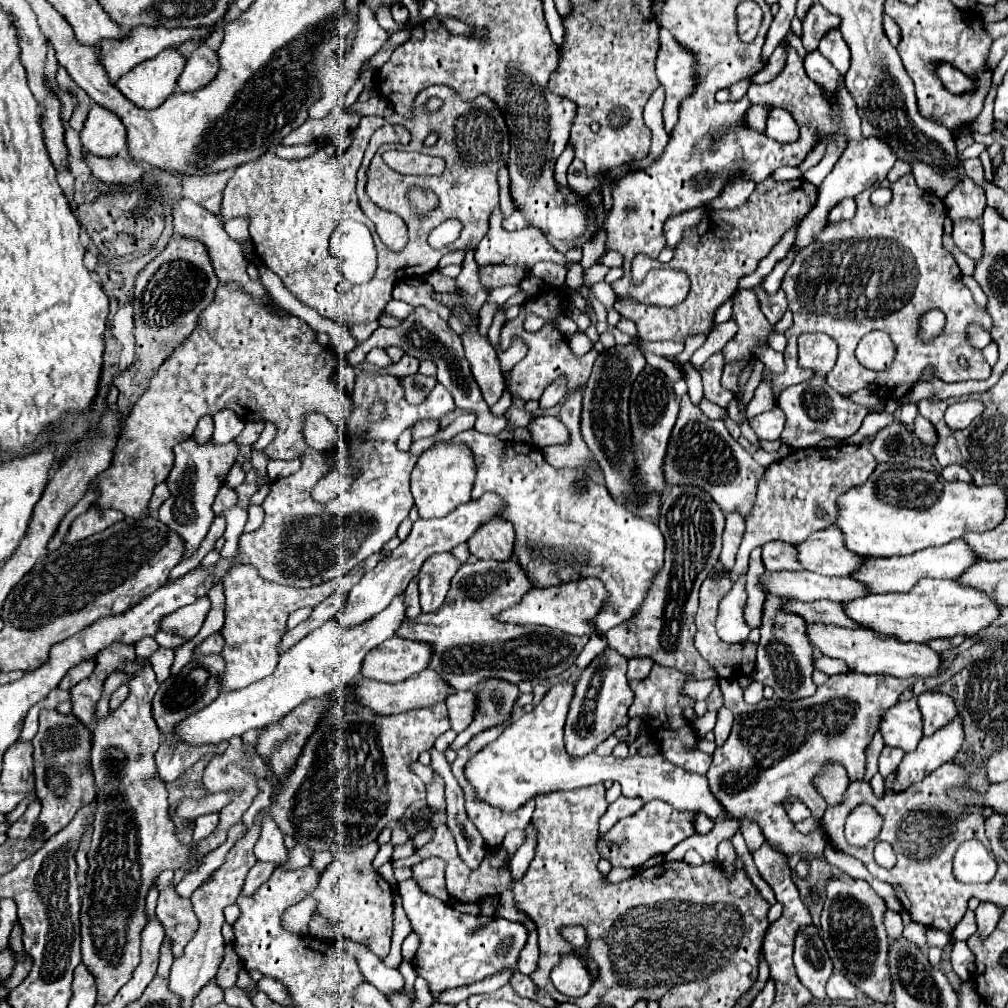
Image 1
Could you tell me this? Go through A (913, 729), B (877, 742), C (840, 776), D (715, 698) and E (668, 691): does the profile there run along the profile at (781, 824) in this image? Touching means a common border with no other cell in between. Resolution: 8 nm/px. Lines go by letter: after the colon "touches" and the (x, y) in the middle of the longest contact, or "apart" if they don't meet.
A: touches (885, 711)
B: touches (865, 754)
C: touches (823, 767)
D: touches (721, 695)
E: touches (710, 764)

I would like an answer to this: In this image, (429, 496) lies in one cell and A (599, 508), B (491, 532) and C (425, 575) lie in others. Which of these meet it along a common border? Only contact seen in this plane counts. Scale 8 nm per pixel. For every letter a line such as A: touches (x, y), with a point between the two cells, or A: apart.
A: touches (473, 463)
B: apart
C: apart

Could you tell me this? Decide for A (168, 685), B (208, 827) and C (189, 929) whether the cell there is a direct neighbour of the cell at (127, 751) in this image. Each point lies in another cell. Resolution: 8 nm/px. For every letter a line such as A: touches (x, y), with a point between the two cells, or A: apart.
A: touches (153, 714)
B: touches (211, 832)
C: touches (160, 875)

